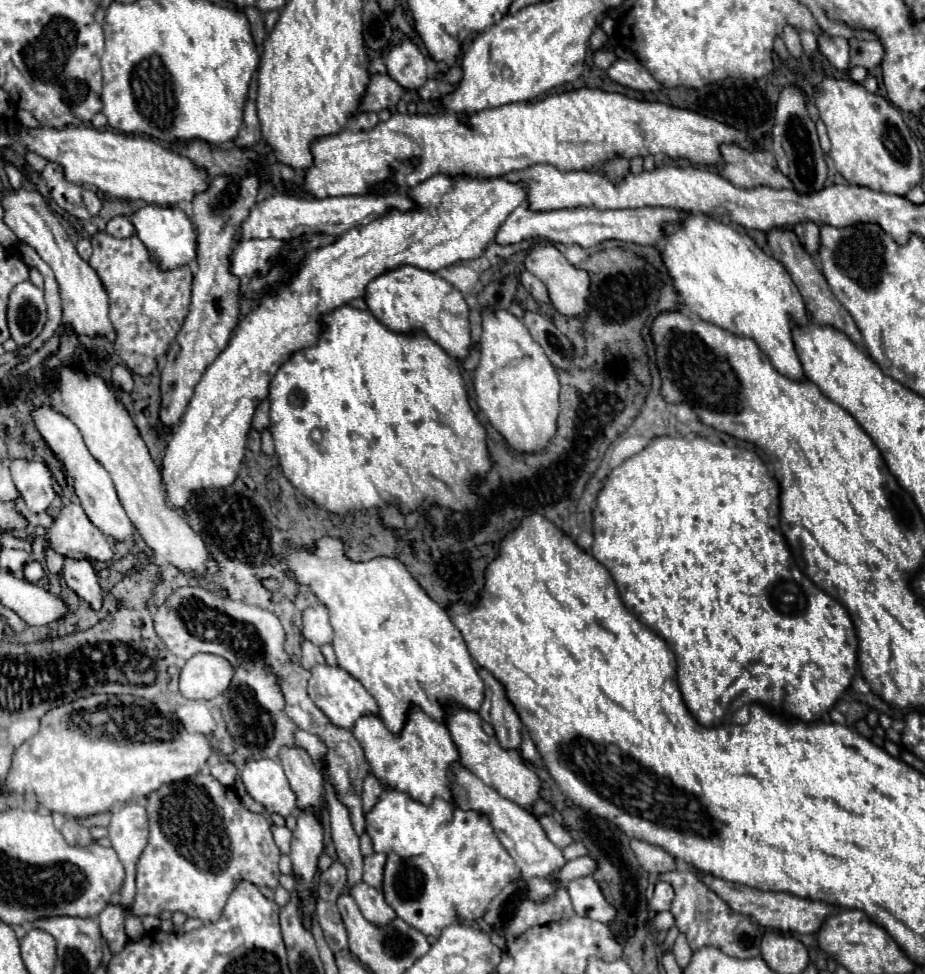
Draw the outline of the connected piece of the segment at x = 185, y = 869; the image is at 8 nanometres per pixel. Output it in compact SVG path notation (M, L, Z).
M198 772L190 778L164 784L148 796L146 810L150 822L150 840L144 852L140 854L136 866L134 902L130 904L130 908L124 908L122 904L108 904L98 916L102 938L108 942L112 954L120 952L128 942L128 936L124 932L124 922L128 914L144 918L144 916L158 916L164 910L170 912L180 910L186 916L200 918L204 922L216 922L220 918L220 912L224 910L230 892L236 888L240 880L248 880L256 886L268 886L268 888L278 886L280 850L272 840L268 820L262 814L246 810L234 788L222 786L214 776Z

